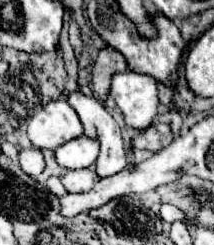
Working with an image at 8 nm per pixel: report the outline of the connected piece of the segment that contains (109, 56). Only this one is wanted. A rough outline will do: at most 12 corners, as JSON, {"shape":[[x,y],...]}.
{"shape":[[105,47],[93,65],[93,91],[105,99],[112,76],[127,69],[117,49]]}

